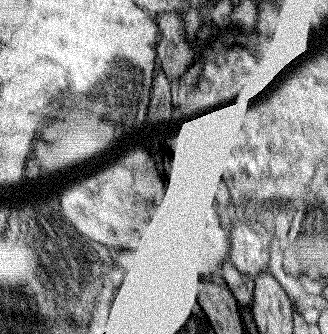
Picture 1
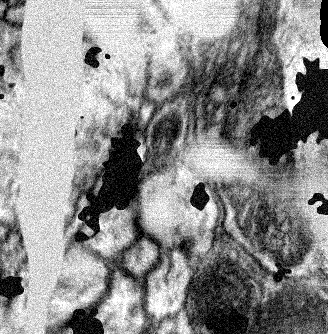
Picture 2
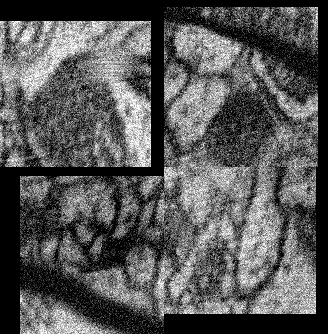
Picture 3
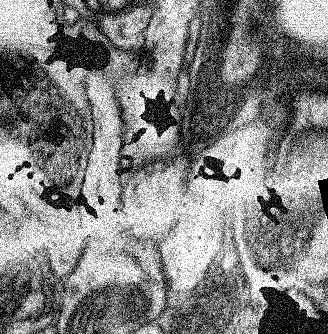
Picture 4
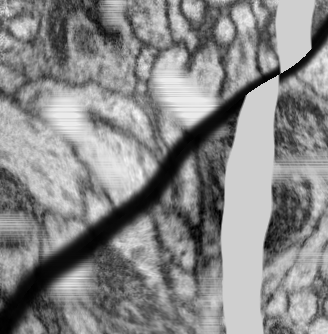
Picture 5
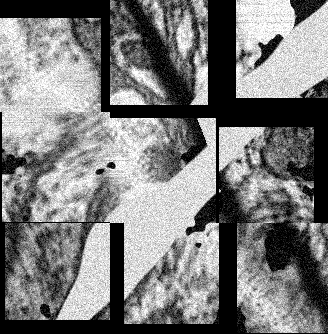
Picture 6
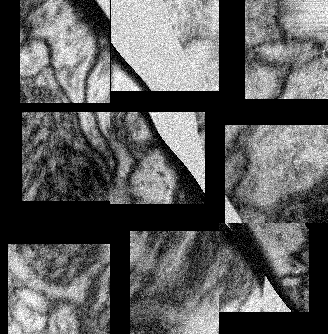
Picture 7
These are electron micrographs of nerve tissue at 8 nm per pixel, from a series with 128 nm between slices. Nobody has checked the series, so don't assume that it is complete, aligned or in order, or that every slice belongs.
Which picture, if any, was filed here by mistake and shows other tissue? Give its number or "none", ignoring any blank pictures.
6

